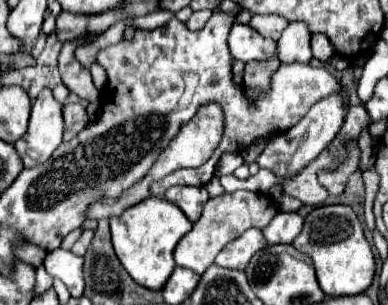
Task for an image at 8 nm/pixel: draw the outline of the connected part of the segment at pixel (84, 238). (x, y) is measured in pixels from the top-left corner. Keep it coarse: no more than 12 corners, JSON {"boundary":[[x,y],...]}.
{"boundary":[[84,231],[71,251],[83,256],[91,244],[94,231]]}

